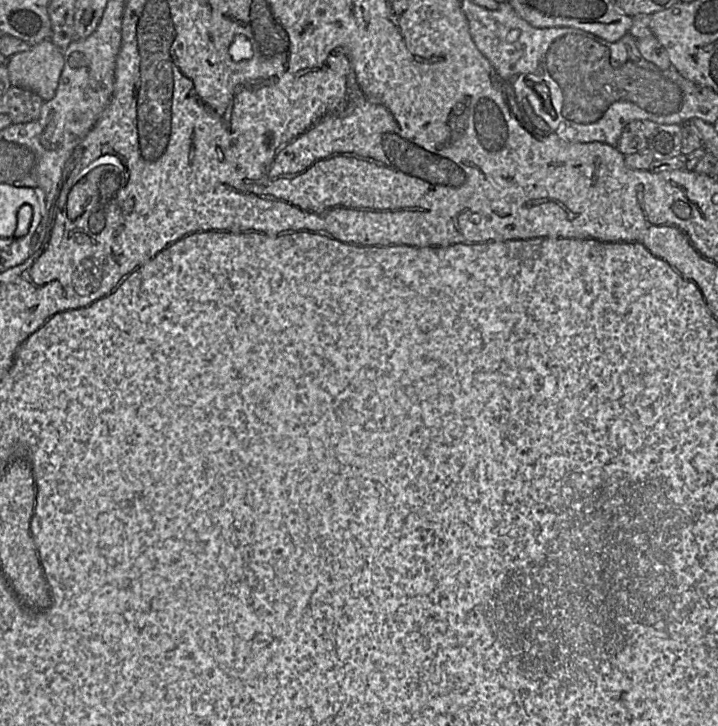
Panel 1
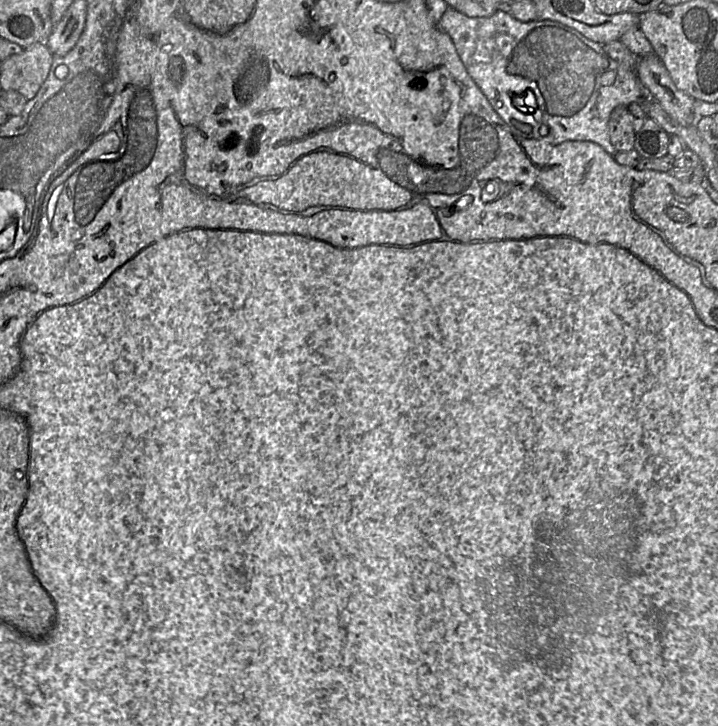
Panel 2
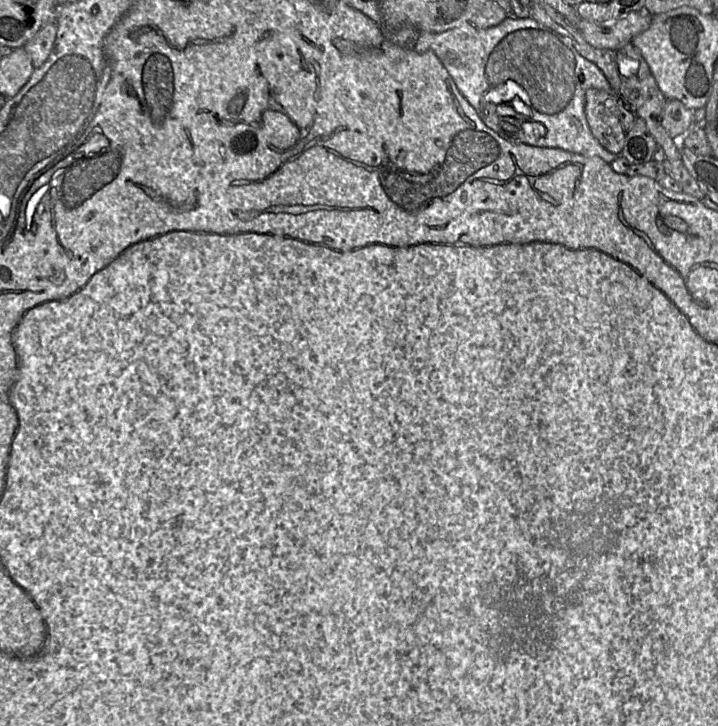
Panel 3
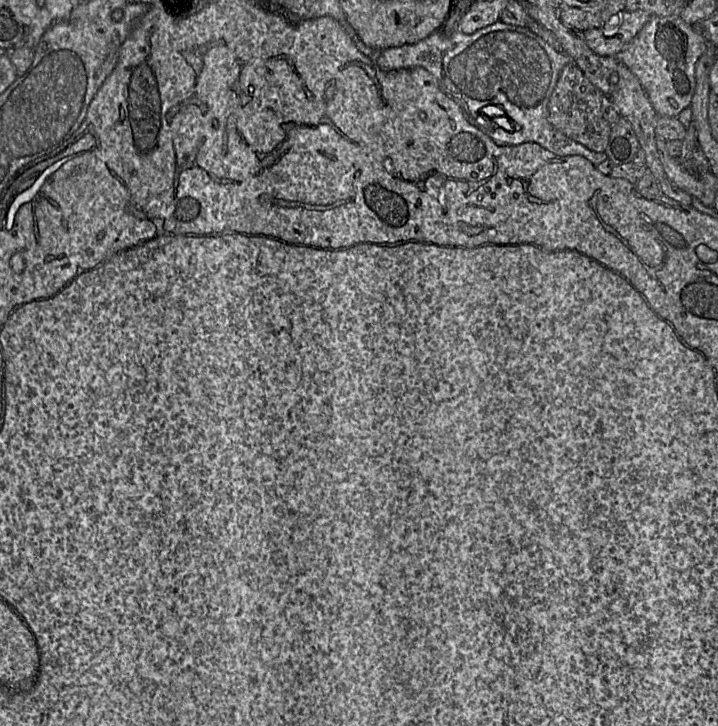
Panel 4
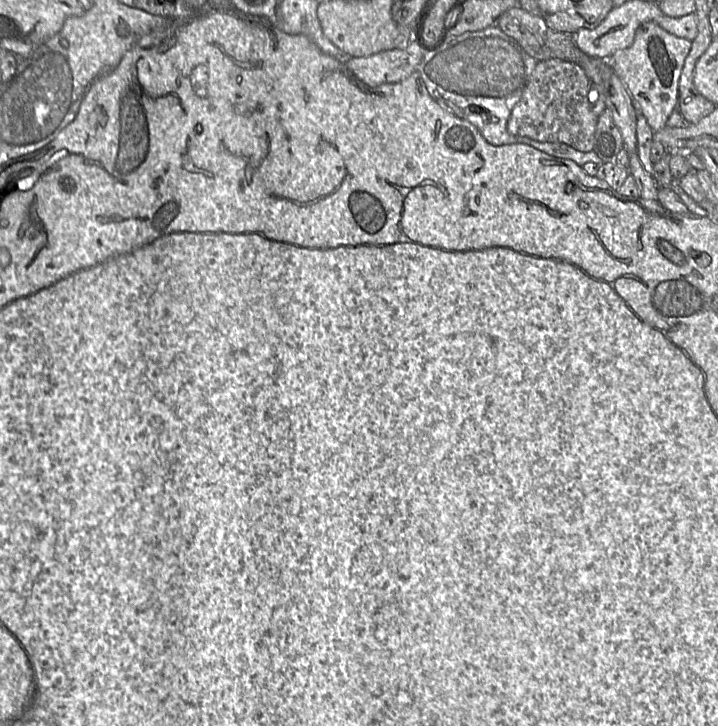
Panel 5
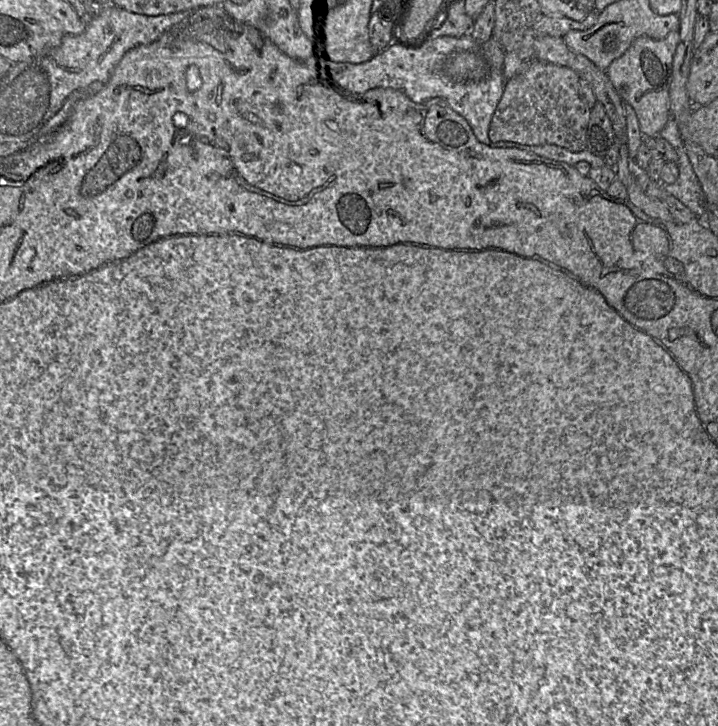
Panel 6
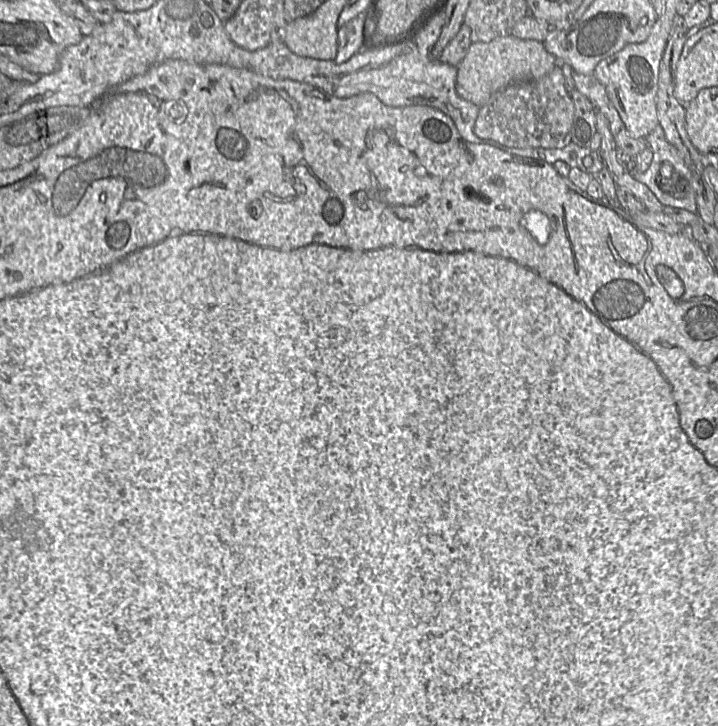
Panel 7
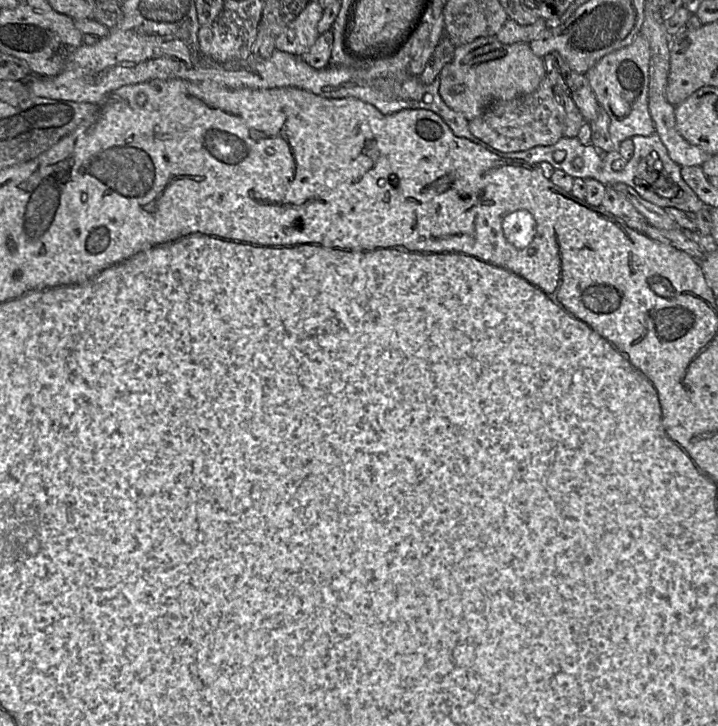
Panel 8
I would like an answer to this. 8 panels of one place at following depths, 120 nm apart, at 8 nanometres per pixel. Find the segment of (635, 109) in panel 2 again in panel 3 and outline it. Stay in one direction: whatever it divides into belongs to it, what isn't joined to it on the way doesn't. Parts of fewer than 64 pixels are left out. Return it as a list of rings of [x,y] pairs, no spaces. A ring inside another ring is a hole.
[[[589,89],[585,114],[591,133],[610,153],[620,155],[626,132],[619,121],[618,96],[614,92]]]

